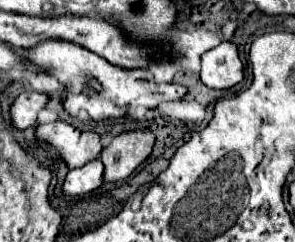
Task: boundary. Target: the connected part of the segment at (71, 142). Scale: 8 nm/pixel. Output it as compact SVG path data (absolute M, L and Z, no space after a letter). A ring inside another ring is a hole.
M53 121L53 123L39 125L37 137L53 145L61 153L69 169L83 167L91 159L97 159L103 149L101 135L93 131L79 131L65 121Z

